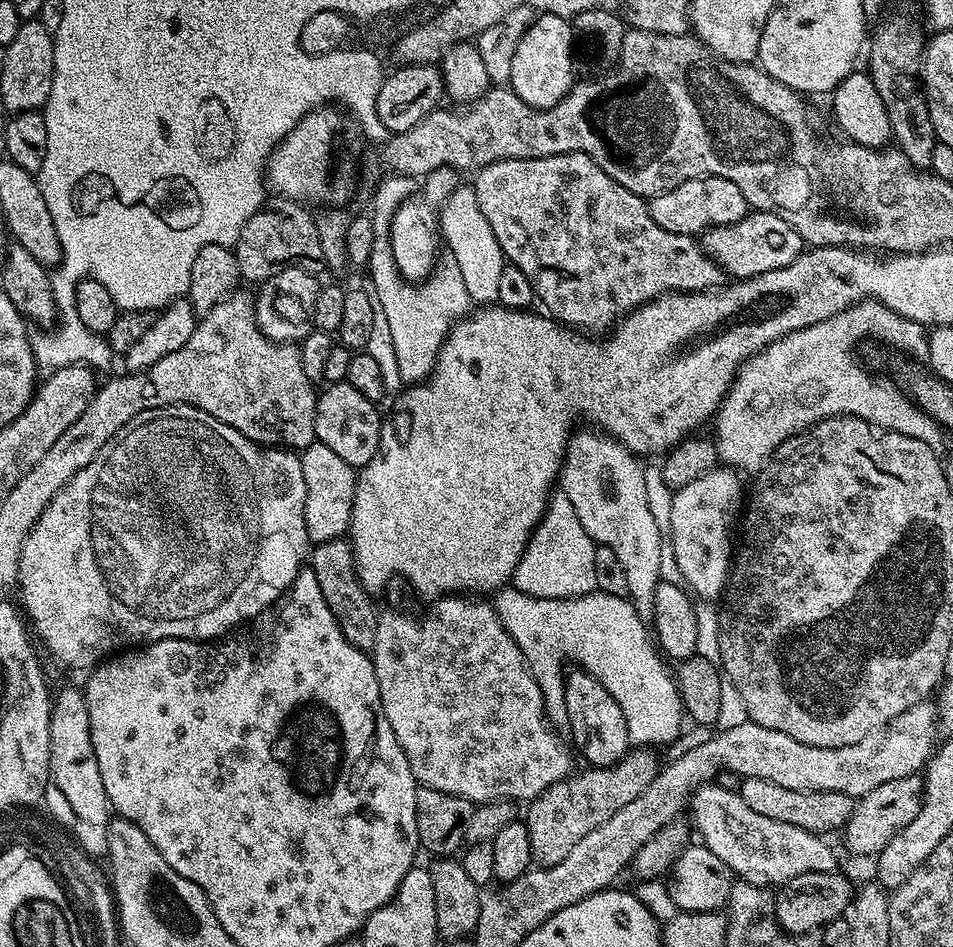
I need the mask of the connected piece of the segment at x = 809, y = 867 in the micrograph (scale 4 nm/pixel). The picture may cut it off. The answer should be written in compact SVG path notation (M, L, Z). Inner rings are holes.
M717 782L704 784L693 792L690 812L691 808L690 820L704 839L703 847L718 854L739 879L761 886L783 886L790 878L798 878L798 874L837 871L836 856L823 835L750 810L739 792L724 790Z

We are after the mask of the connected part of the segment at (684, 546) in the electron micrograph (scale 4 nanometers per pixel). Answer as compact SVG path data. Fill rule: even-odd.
M717 466L702 478L690 482L690 486L675 489L672 497L670 518L666 523L670 533L670 556L676 559L676 566L685 580L683 583L690 589L691 595L704 602L719 601L728 587L734 563L732 527L735 524L737 527L746 500L746 488L744 492L739 478L731 467Z

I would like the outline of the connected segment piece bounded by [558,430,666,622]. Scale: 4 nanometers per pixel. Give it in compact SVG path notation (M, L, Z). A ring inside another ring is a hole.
M599 430L588 431L592 432L573 431L568 449L564 451L558 484L562 495L570 498L582 526L586 526L586 534L590 534L597 545L618 554L634 610L638 610L645 622L651 622L654 594L662 583L660 571L664 568L664 556L666 560L666 536L662 524L650 514L643 478L645 465L611 436Z

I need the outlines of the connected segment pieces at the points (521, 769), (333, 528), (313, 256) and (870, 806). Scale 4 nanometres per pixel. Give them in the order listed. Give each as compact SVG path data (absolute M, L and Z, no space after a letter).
M468 594L442 596L427 605L428 613L425 616L407 616L404 612L381 611L377 618L377 637L370 651L374 674L378 674L378 694L382 698L382 710L394 730L394 738L398 738L398 746L402 746L406 762L410 762L410 770L417 785L442 790L455 796L464 796L476 806L497 800L531 802L538 799L547 788L554 786L554 782L565 780L570 775L573 771L573 753L567 743L564 745L560 741L559 734L552 729L552 724L548 721L550 716L544 706L544 695L528 668L522 650L518 650L518 642L514 642L514 638L506 634L495 607L484 600L487 599L473 598Z
M314 442L308 448L299 453L302 462L302 478L306 478L306 510L304 518L306 520L306 530L309 541L313 545L318 545L331 540L339 540L348 531L348 523L352 521L352 507L354 506L354 490L356 489L357 469L351 468L330 446Z
M281 198L273 200L273 204L265 203L245 222L236 239L234 251L241 277L245 281L263 282L281 268L301 268L313 274L319 273L323 254L313 213L303 203Z
M919 775L893 778L890 782L882 782L882 786L874 786L874 790L856 800L854 810L842 829L845 846L856 856L874 858L886 846L886 842L898 834L898 830L914 822L923 797L924 782Z

